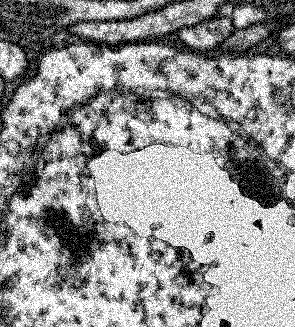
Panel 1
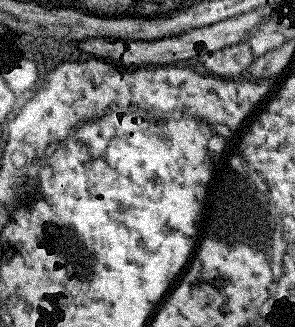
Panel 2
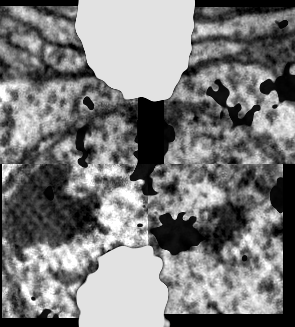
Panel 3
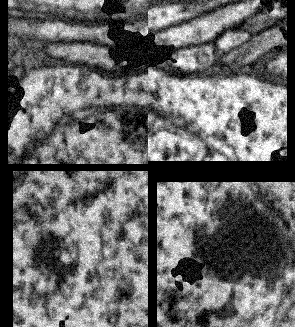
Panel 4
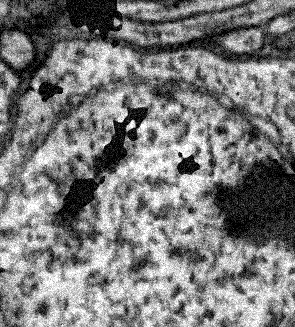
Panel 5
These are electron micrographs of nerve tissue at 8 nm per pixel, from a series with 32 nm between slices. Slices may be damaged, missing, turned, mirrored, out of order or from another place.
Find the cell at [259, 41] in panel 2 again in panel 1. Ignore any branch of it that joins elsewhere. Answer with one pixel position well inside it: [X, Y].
[245, 16]

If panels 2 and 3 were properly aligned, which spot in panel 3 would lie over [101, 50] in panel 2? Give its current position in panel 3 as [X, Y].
[217, 53]

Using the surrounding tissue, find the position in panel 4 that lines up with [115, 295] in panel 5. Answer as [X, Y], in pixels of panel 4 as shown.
[98, 326]

